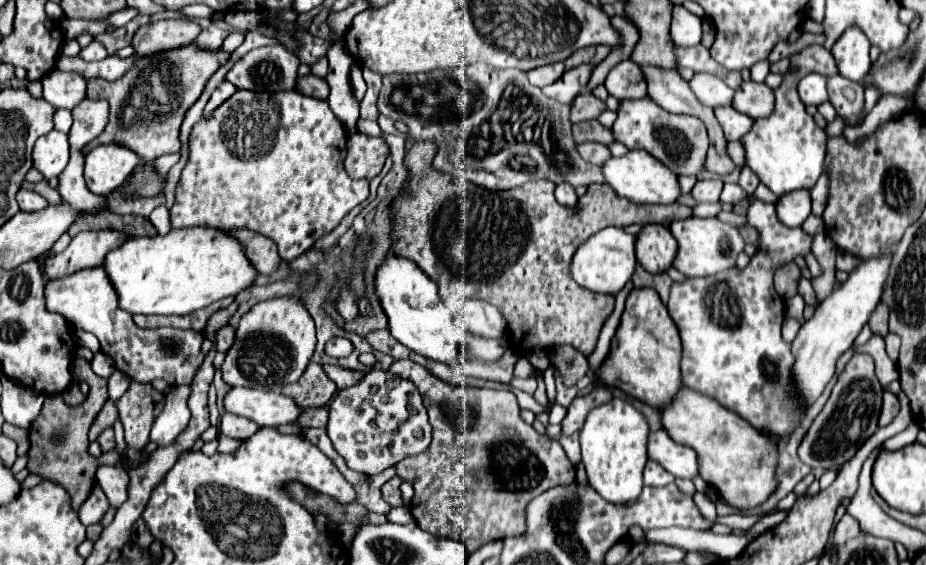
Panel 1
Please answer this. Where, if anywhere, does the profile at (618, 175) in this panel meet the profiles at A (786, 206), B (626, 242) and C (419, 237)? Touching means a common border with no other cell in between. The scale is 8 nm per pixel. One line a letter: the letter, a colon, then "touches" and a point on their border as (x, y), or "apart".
A: apart
B: apart
C: touches (635, 201)

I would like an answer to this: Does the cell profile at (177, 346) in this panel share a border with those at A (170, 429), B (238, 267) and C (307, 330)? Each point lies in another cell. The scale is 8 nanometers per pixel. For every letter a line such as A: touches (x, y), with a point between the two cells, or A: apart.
A: touches (179, 385)
B: touches (115, 292)
C: apart

